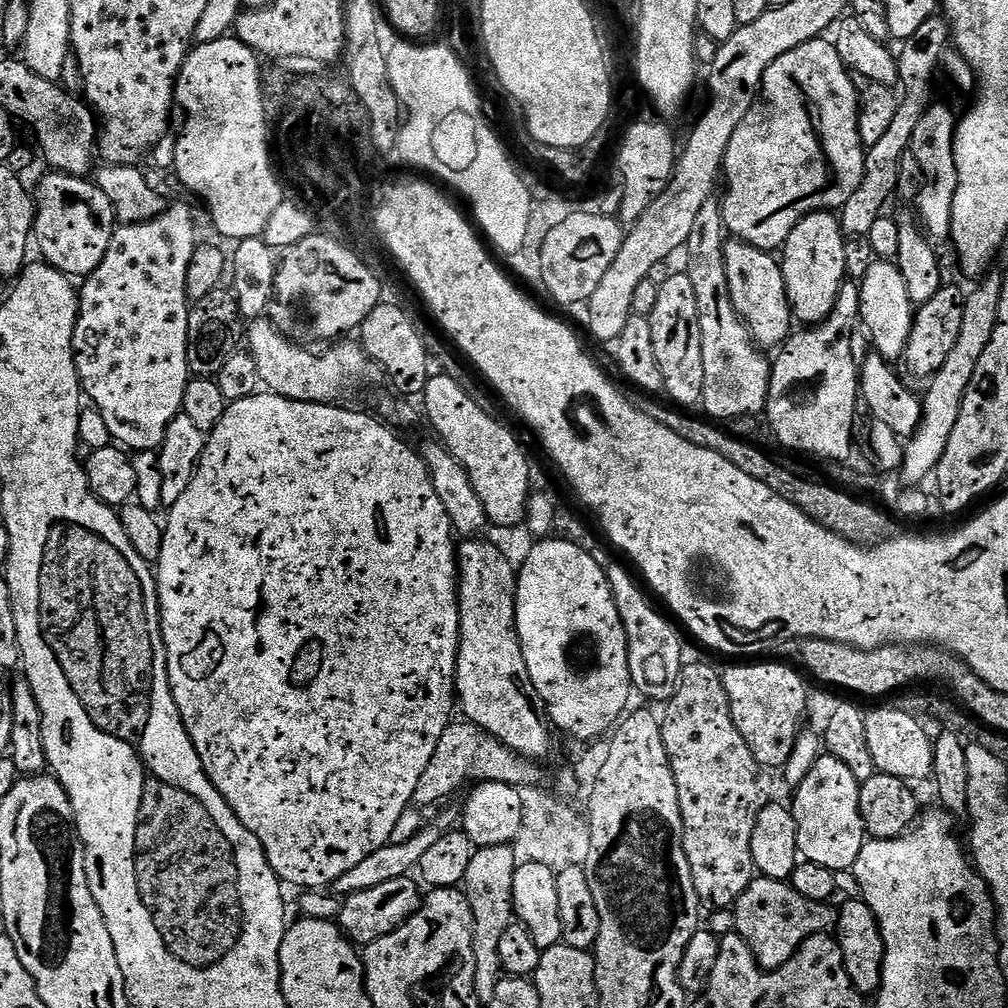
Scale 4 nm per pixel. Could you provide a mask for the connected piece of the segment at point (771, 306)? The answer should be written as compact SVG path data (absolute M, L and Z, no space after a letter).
M732 238L725 243L726 282L730 290L730 302L742 318L748 333L761 349L779 349L794 328L792 307L788 304L784 270L779 259L772 252L763 252L741 240Z

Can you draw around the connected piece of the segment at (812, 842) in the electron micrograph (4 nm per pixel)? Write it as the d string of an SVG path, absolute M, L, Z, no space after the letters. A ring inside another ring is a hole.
M821 754L814 770L802 778L790 801L792 817L798 830L799 855L809 864L826 866L837 874L847 873L856 865L858 854L866 843L866 833L860 813L861 781L850 774L838 758Z

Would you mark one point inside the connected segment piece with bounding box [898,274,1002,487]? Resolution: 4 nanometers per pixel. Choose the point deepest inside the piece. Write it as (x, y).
(941, 405)

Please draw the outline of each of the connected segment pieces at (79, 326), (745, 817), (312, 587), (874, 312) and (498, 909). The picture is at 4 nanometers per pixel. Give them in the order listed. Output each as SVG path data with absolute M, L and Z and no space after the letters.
M173 203L153 220L142 224L125 224L117 227L116 233L112 235L110 250L106 250L106 258L102 258L98 270L92 272L91 276L81 283L84 285L79 285L78 288L80 313L76 319L72 352L76 355L76 369L80 375L82 392L87 399L88 396L92 399L89 401L102 414L102 418L106 418L106 426L110 426L113 441L133 453L151 452L159 449L164 442L164 435L170 426L170 422L176 416L181 415L184 406L184 391L190 379L188 370L188 313L190 311L190 301L186 290L186 272L190 270L190 258L197 247L196 224L192 221L191 210L184 204L174 205Z
M685 663L680 674L680 687L667 701L665 708L668 709L664 716L662 712L660 729L674 782L678 786L684 849L686 862L690 862L690 874L694 878L694 890L705 909L731 909L746 886L750 886L756 872L756 863L752 857L754 822L758 822L758 814L770 803L769 773L756 761L754 754L750 754L746 738L742 738L742 734L738 734L738 726L734 726L730 702L726 698L724 681L719 671L715 672L704 664Z
M264 390L264 391L261 391L261 392L260 392L260 393L259 393L259 394L257 394L257 395L255 395L255 396L251 396L251 397L250 397L250 398L242 398L242 399L241 399L241 400L233 400L233 401L231 401L231 403L229 403L229 405L228 405L228 409L227 409L227 410L225 410L225 411L224 411L224 413L223 413L223 414L222 414L222 422L218 422L218 426L214 426L214 430L213 430L213 431L212 431L212 432L209 432L209 433L207 433L207 436L206 436L206 443L205 443L205 445L204 445L204 453L203 453L203 454L202 454L202 458L201 458L201 459L200 459L200 465L199 465L199 466L197 466L197 468L196 468L196 473L195 473L195 474L194 474L194 478L193 478L193 479L192 479L192 481L191 481L191 482L190 482L190 486L189 486L189 487L188 487L188 489L187 489L187 490L186 490L186 494L182 494L182 498L178 498L178 502L174 502L174 506L173 506L173 507L172 507L172 508L169 508L169 509L167 509L167 512L166 512L166 515L168 515L168 521L167 521L167 520L166 520L166 519L165 519L165 520L164 520L164 521L163 521L163 524L162 524L162 525L163 525L163 534L164 534L164 537L163 537L163 538L162 538L162 548L161 548L161 554L160 554L160 558L159 558L159 561L158 561L158 563L157 563L157 564L156 564L156 565L155 565L155 568L154 568L154 575L155 575L155 578L156 578L156 593L157 593L157 594L158 594L158 598L159 598L159 599L160 599L160 625L161 625L161 626L162 626L162 638L163 638L163 639L164 639L164 645L165 645L165 646L166 646L166 654L167 654L167 655L168 655L168 677L169 677L169 678L170 678L170 690L171 690L171 691L172 691L172 693L173 693L173 694L174 694L174 702L175 702L175 703L176 703L176 705L177 705L177 706L178 706L178 714L179 714L179 715L180 715L180 717L181 717L181 718L182 718L182 722L183 722L183 723L184 723L184 725L185 725L185 726L186 726L186 734L187 734L187 735L188 735L188 736L189 736L189 737L190 737L190 738L191 738L191 740L192 740L192 745L193 745L193 746L194 746L194 750L195 750L195 751L196 751L196 753L197 753L197 754L198 754L198 758L199 758L199 759L200 759L200 761L201 761L201 762L202 762L202 766L203 766L203 767L204 767L204 772L205 772L205 774L206 774L206 775L208 775L208 781L210 781L210 783L212 783L212 784L213 784L213 786L214 786L214 787L215 787L215 788L217 788L217 790L218 790L218 791L219 791L219 792L220 792L220 793L221 793L221 794L222 794L222 798L223 798L223 799L224 799L224 800L225 800L225 802L227 802L227 803L228 803L228 805L230 805L230 807L231 807L231 808L232 808L232 809L233 809L233 810L234 810L234 814L235 814L235 815L236 815L236 816L237 816L237 818L238 818L238 819L240 819L240 821L241 821L241 822L242 822L242 826L246 826L246 830L250 830L250 834L254 834L254 838L255 838L255 839L256 839L256 843L257 843L257 844L260 844L260 845L261 845L261 846L262 846L262 850L263 850L263 851L264 851L264 853L265 853L265 854L266 854L266 858L267 858L267 859L268 859L268 861L269 861L269 862L270 862L270 866L271 866L271 867L272 867L272 868L273 868L273 869L274 869L274 871L275 871L275 872L276 872L276 874L277 874L277 876L279 876L279 877L280 877L280 879L281 879L281 881L283 881L283 883L284 883L284 884L285 884L285 885L288 885L288 884L297 884L297 886L298 886L298 887L300 887L300 890L324 890L324 889L327 889L327 888L328 888L328 887L329 887L329 886L330 886L330 885L332 885L332 883L334 883L334 881L336 881L336 880L337 880L337 879L338 879L338 878L342 878L342 874L346 874L346 870L354 870L354 866L358 866L358 862L363 862L363 861L364 861L364 859L366 859L366 858L370 858L370 854L374 854L374 850L378 850L378 849L379 849L379 848L383 848L383 847L385 847L385 845L387 845L387 844L388 844L388 843L389 843L389 841L391 841L391 839L392 839L392 835L393 835L393 834L394 834L394 826L398 826L398 818L402 818L402 814L403 814L403 813L404 813L404 811L405 811L405 810L406 810L406 809L407 809L407 808L408 808L408 807L409 807L409 806L410 806L410 805L411 805L411 804L412 804L412 803L413 803L413 801L415 801L415 798L416 798L416 791L417 791L417 790L418 790L418 778L422 778L422 774L423 774L423 773L424 773L424 772L425 772L425 770L426 770L426 765L428 765L428 763L429 763L429 762L430 762L430 758L434 758L434 746L438 746L438 738L442 738L442 734L443 734L443 733L444 733L444 732L445 732L445 731L446 731L446 730L447 730L447 729L448 729L448 725L449 725L449 723L450 723L450 721L451 721L451 720L452 720L452 719L453 719L453 716L452 716L452 708L453 708L453 712L454 712L454 701L455 701L455 700L456 700L456 699L457 699L457 694L456 694L456 659L457 659L457 658L458 658L458 650L459 650L459 649L460 649L460 593L459 593L459 591L458 591L458 544L457 544L457 541L455 541L455 542L454 542L454 541L452 541L452 536L453 536L453 537L454 537L454 529L453 529L453 526L452 526L452 519L451 519L451 518L450 518L450 514L446 514L446 506L442 506L442 502L441 502L441 501L439 501L439 499L438 499L438 494L437 494L437 493L436 493L436 492L435 492L435 491L434 491L434 482L433 482L433 481L432 481L432 475L430 475L430 473L429 473L429 472L428 472L428 467L427 467L427 466L426 466L426 462L425 462L425 461L424 461L424 460L423 460L423 459L422 459L422 458L421 458L421 457L420 457L420 453L419 453L419 451L417 451L417 449L416 449L416 448L415 448L415 447L413 447L413 448L411 448L411 446L410 446L410 445L408 445L408 444L407 444L407 442L406 442L406 441L404 441L404 440L403 440L403 438L402 438L402 437L400 437L400 436L395 436L395 434L394 434L394 433L392 433L392 432L395 432L395 431L393 431L393 429L392 429L392 428L391 428L391 427L389 427L389 425L388 425L388 424L387 424L387 423L384 423L384 422L381 422L381 421L380 421L380 420L379 420L379 419L377 419L377 417L376 417L376 416L375 416L375 415L372 415L372 416L373 416L373 417L372 417L372 416L367 416L367 414L366 414L366 413L364 413L364 412L351 412L351 410L350 410L350 409L348 409L348 408L344 408L344 407L348 407L348 406L333 406L333 405L331 405L331 404L307 404L307 403L306 403L306 402L302 402L302 401L301 401L301 400L288 400L288 399L286 399L286 397L284 397L284 396L278 396L278 395L275 395L275 394L273 394L273 393L271 393L271 392L269 392L269 391L267 391L267 390Z
M875 262L866 270L860 286L860 318L862 328L868 331L872 339L875 355L886 361L896 362L903 357L904 347L912 329L914 306L910 294L906 294L906 281L892 262Z
M512 844L486 846L473 851L466 869L462 891L470 902L474 918L474 990L481 1005L488 1005L498 990L503 968L498 955L506 930L514 923L514 874L517 870L515 850Z

